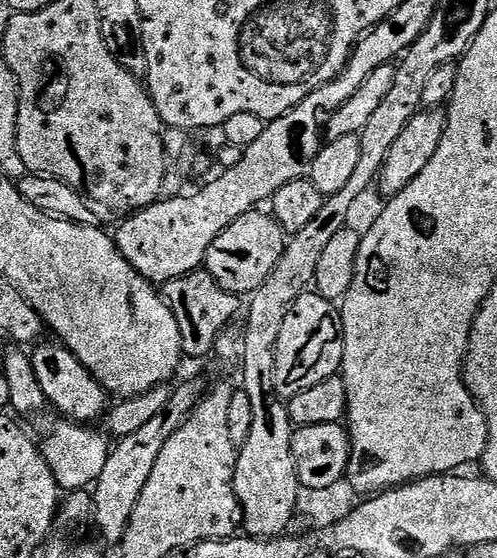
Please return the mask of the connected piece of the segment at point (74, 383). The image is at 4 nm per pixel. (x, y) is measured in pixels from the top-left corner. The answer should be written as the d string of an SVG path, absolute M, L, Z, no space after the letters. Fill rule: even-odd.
M56 341L51 342L41 342L35 348L37 351L33 350L30 355L34 365L34 374L38 377L38 385L42 385L42 391L46 393L51 410L61 411L64 414L61 416L65 420L74 423L95 424L97 422L95 419L104 410L104 414L109 410L110 396L108 392L92 376L90 369L86 369L86 365L82 365L82 361L78 361L78 357L70 354L67 347Z

